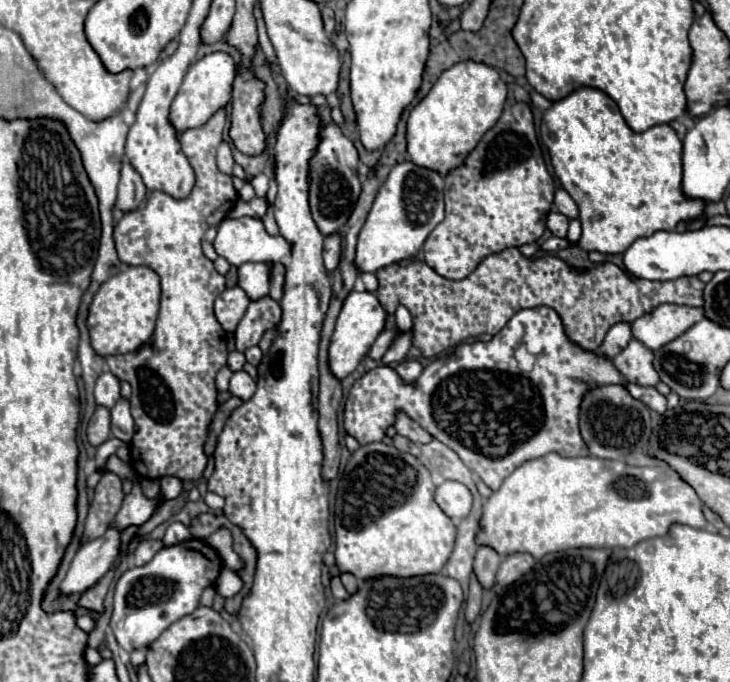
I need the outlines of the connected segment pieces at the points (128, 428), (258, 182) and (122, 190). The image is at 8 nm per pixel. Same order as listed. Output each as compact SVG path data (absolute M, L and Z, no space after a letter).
M119 399L117 405L111 409L111 427L113 427L113 437L119 437L123 441L131 441L135 425L133 425L133 417L129 411L129 401L127 399Z
M260 173L252 179L251 185L257 197L264 197L269 188L269 177L265 173Z
M125 161L121 167L115 207L127 213L127 211L139 209L145 199L147 199L147 187L143 185L143 179L139 177L139 173L135 173L135 167L129 161Z

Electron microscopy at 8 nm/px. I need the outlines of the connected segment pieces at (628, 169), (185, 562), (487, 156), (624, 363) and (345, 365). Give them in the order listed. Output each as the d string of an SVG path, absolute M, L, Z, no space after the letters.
M581 87L569 97L553 103L543 115L541 139L551 153L555 175L563 187L571 187L569 195L579 205L579 221L583 225L579 245L585 251L623 253L639 237L649 237L655 231L675 231L677 223L691 221L705 213L707 203L689 199L681 189L681 139L677 137L675 129L669 125L655 125L643 133L631 131L615 101L599 89Z
M187 539L173 547L163 547L149 563L127 569L117 581L111 627L119 645L127 651L143 649L155 641L169 625L199 607L203 589L215 587L221 573L219 553L199 539Z
M515 103L505 107L503 115L491 127L479 145L469 153L465 163L445 177L445 219L431 231L423 245L425 263L445 279L467 277L487 255L503 251L507 247L521 247L537 243L545 231L547 213L553 207L555 183L549 175L543 153L535 133L535 121L527 103Z
M633 339L615 359L613 365L619 373L637 385L657 385L659 375L653 369L653 351L649 351L641 341Z
M351 291L347 295L347 299L343 303L343 309L337 317L335 331L331 335L331 343L329 343L329 369L331 369L331 373L335 373L335 377L345 379L349 373L355 371L355 367L369 353L373 341L381 333L381 329L385 325L385 319L387 319L387 313L373 293Z

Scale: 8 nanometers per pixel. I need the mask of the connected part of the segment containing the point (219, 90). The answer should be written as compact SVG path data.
M213 53L193 63L171 103L171 125L175 125L177 137L183 135L183 129L197 129L205 125L219 109L225 109L231 101L231 83L235 77L235 61L227 53Z

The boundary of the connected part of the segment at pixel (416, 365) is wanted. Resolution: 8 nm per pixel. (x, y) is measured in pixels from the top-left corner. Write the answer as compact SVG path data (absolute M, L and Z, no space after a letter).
M405 359L405 361L401 361L401 363L395 365L395 371L397 371L405 381L409 381L409 383L413 383L413 381L419 377L421 369L423 369L421 363L415 361L415 359Z

